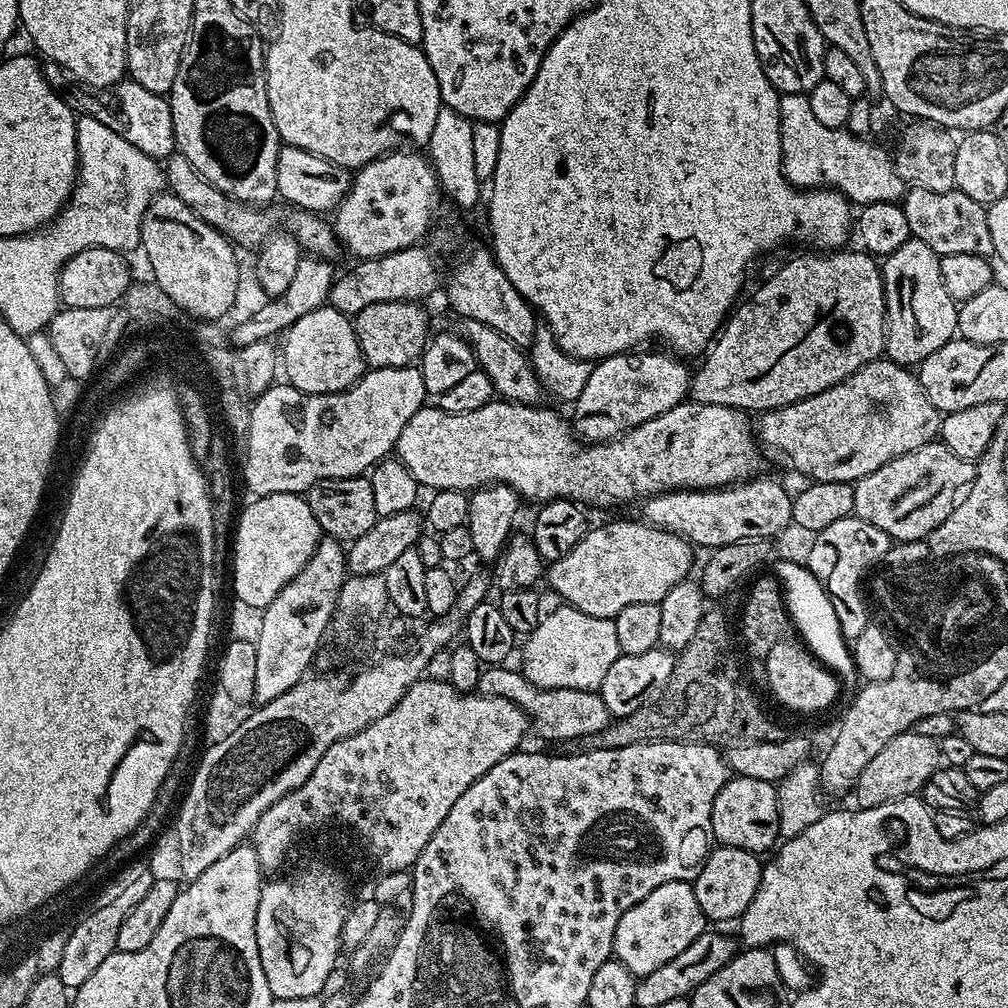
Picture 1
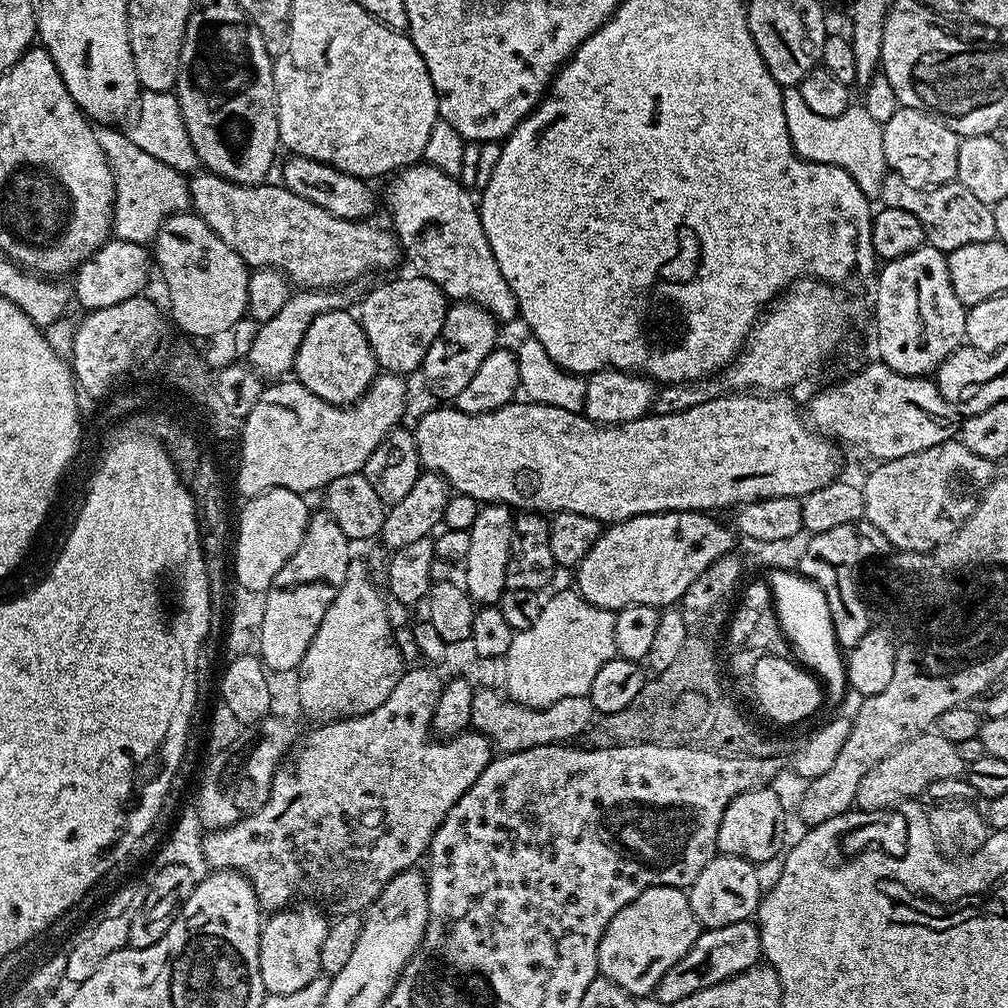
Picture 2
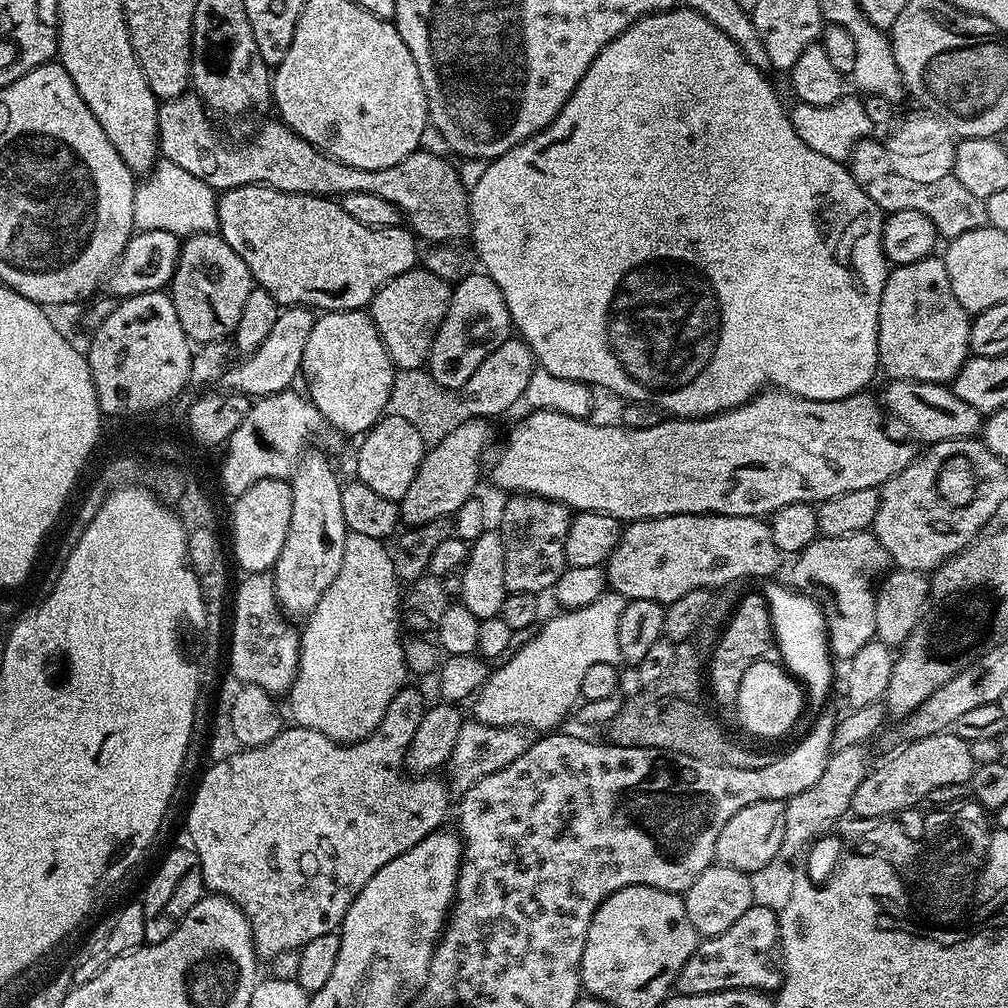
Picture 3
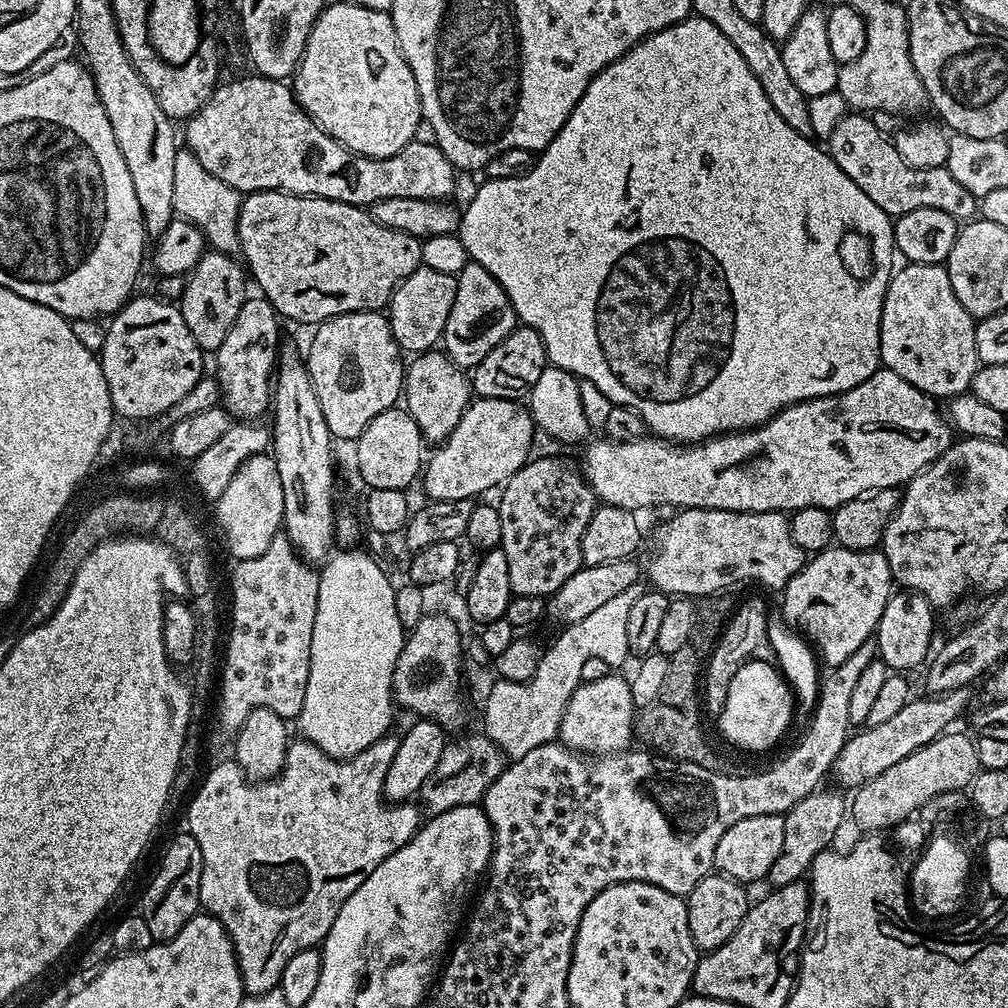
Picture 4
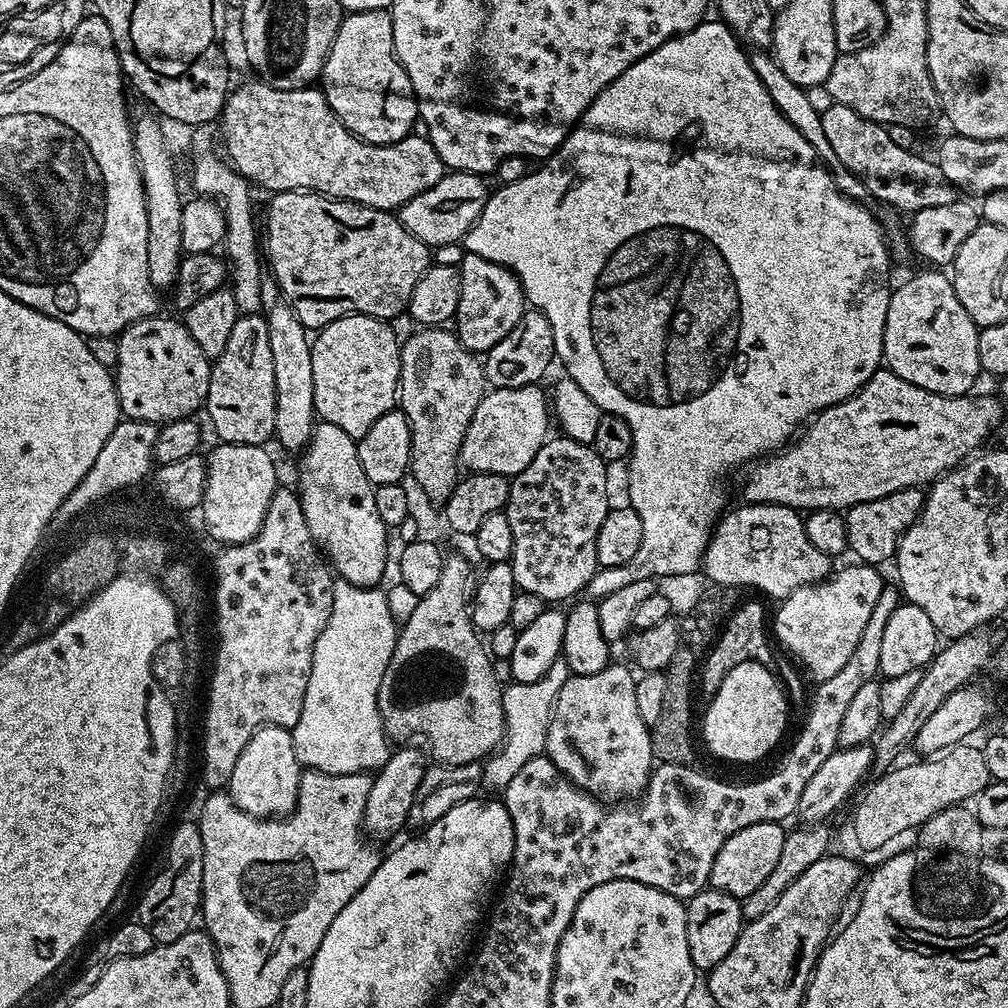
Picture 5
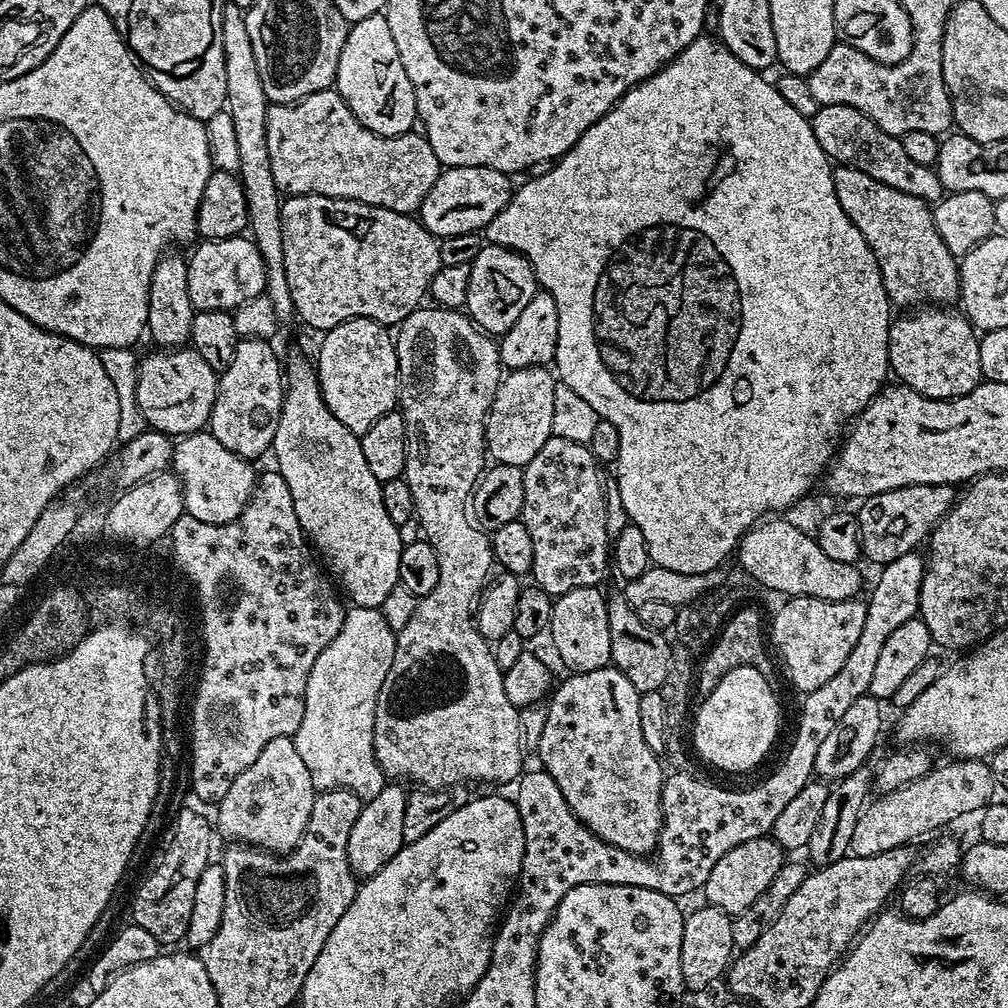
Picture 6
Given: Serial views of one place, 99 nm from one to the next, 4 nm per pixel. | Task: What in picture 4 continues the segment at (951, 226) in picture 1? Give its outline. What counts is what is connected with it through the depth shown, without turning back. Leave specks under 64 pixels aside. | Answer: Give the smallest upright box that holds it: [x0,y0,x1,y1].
[826,114,978,222]

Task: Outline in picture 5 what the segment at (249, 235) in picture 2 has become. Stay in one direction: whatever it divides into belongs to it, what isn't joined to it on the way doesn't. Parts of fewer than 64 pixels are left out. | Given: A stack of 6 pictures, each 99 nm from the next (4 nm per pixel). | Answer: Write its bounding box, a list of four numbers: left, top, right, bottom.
[262,192,430,330]

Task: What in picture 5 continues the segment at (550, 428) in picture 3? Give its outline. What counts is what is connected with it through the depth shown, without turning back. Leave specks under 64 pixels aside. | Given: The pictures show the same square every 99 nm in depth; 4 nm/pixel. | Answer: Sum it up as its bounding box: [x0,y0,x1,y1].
[743,370,1005,510]

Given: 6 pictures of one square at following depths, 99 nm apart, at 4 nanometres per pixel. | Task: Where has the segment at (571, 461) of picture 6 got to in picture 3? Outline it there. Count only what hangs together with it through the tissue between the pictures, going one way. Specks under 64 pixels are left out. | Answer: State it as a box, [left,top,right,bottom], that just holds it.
[500,493,571,594]

